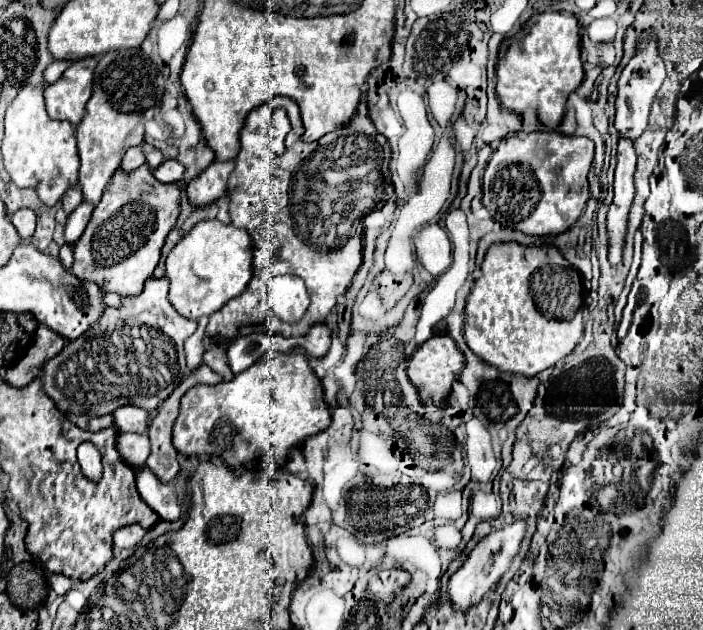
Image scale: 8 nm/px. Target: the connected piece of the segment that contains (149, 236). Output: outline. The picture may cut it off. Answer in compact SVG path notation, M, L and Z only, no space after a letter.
M148 164L134 172L116 170L102 200L94 208L84 234L74 242L72 272L80 280L96 282L104 292L122 296L140 294L144 280L152 276L160 260L160 250L168 232L180 216L182 186L182 182L158 182Z

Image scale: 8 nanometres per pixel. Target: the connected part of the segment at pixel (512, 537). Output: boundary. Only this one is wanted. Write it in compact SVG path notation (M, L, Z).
M516 520L512 526L506 526L502 530L494 530L492 534L488 534L486 538L482 538L476 544L476 548L468 554L466 562L448 580L448 598L450 598L454 612L468 612L502 578L502 574L510 568L512 556L520 548L520 540L524 538L524 532L526 532L524 522Z

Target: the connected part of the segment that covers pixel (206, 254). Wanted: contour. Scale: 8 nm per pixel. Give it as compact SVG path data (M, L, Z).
M220 220L198 222L182 236L166 258L172 306L190 320L198 320L220 310L248 286L252 278L252 252L252 238L242 228L222 224Z

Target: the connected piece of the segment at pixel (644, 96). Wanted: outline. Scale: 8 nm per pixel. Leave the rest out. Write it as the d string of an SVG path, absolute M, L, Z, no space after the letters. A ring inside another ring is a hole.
M642 40L638 44L636 56L624 66L624 70L620 74L620 80L618 80L614 126L616 126L620 136L630 136L632 142L636 142L642 136L642 132L648 126L648 114L650 114L652 100L654 100L656 92L660 90L664 78L666 78L666 70L664 70L662 58L658 56L656 42L654 40Z

